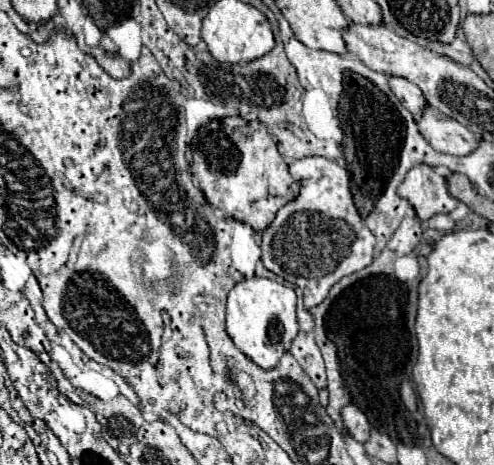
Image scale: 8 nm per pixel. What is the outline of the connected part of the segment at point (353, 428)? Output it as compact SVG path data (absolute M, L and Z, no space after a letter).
M351 403L351 405L347 405L347 407L341 411L341 415L343 415L343 427L347 429L347 433L349 433L355 441L365 443L365 441L369 439L369 429L371 429L365 413L359 411L357 405Z

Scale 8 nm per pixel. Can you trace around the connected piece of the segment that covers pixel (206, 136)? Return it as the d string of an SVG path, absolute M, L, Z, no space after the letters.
M243 117L215 119L197 131L191 141L191 173L213 207L225 211L233 219L251 225L255 231L263 231L273 221L277 211L293 201L293 197L297 197L299 189L265 125L261 125L259 121L245 121Z

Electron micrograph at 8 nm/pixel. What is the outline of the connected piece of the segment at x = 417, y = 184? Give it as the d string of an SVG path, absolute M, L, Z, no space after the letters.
M431 165L413 167L397 193L411 201L421 221L427 221L435 213L451 213L459 205L447 189L447 177L439 175Z

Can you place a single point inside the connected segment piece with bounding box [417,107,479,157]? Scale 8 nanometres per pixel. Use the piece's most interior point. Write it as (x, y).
(448, 136)

